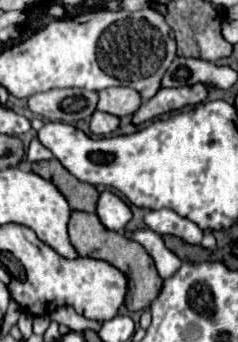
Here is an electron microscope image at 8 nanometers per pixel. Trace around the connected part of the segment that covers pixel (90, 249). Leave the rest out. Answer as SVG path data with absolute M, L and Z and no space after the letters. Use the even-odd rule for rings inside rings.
M73 212L71 214L69 238L71 238L71 244L75 246L79 256L105 260L105 262L113 264L115 268L119 268L121 272L127 272L127 280L129 280L129 290L127 290L127 296L125 296L127 310L131 310L131 308L133 308L133 312L135 310L145 310L157 298L163 280L159 278L159 274L155 270L153 258L145 252L145 248L139 242L135 242L135 240L131 240L131 238L119 234L119 232L107 230L99 222L97 214L87 214L87 212ZM131 300L133 300L133 306L131 306Z

